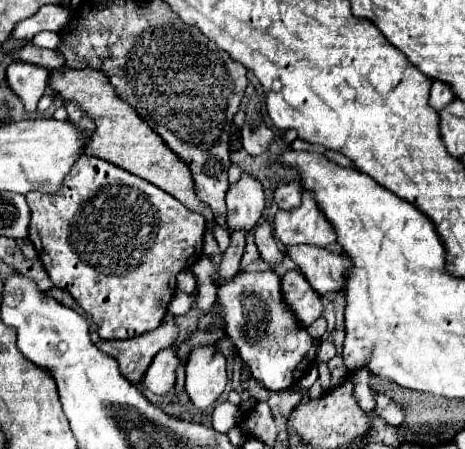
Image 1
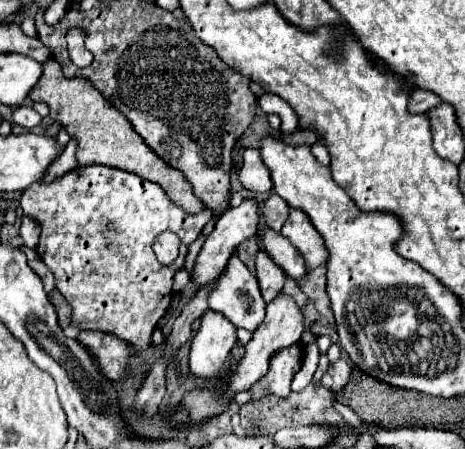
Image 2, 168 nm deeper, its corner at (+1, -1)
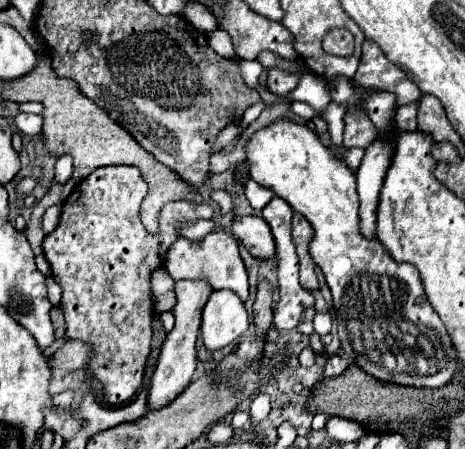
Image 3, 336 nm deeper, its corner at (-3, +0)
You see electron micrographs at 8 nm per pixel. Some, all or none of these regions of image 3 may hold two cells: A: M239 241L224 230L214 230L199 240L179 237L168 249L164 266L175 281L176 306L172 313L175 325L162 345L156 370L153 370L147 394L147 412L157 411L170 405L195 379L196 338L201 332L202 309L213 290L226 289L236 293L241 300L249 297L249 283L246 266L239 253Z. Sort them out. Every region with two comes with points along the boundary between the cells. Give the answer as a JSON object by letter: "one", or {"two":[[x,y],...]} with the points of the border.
{"A":{"two":[[175,282],[180,279],[203,279],[213,289]]}}

